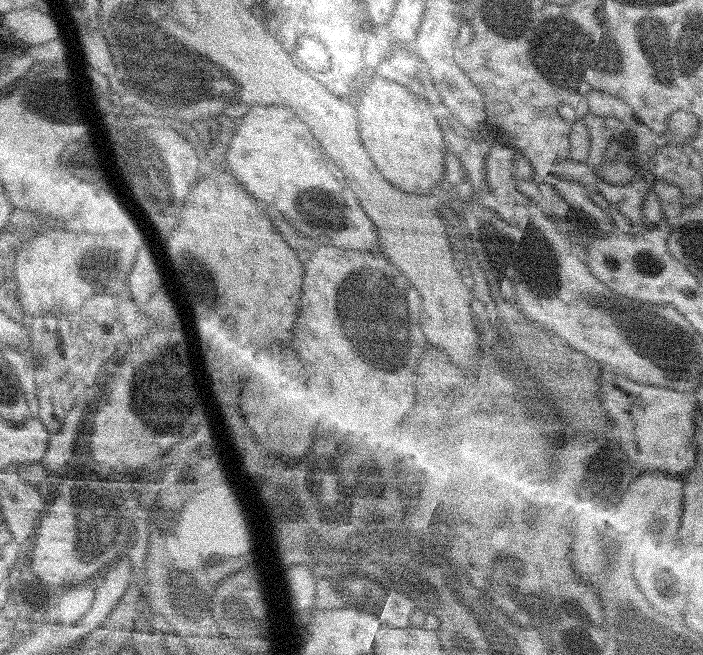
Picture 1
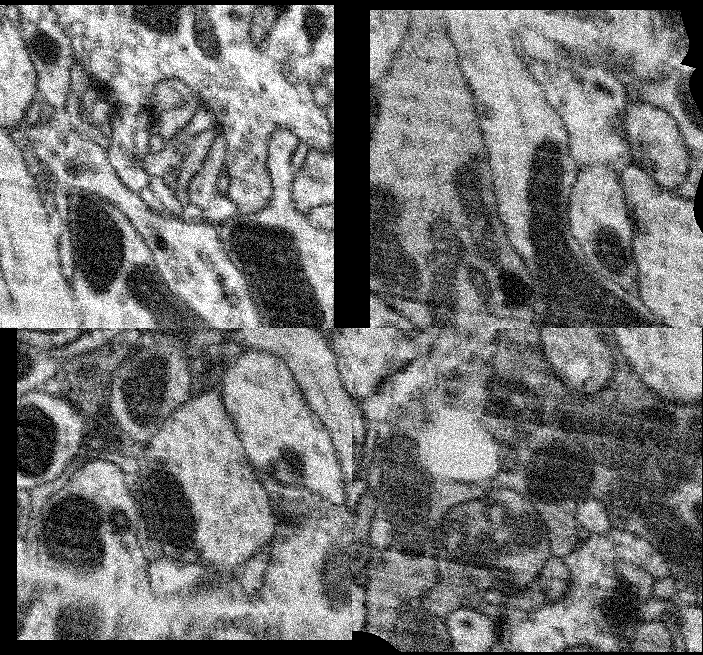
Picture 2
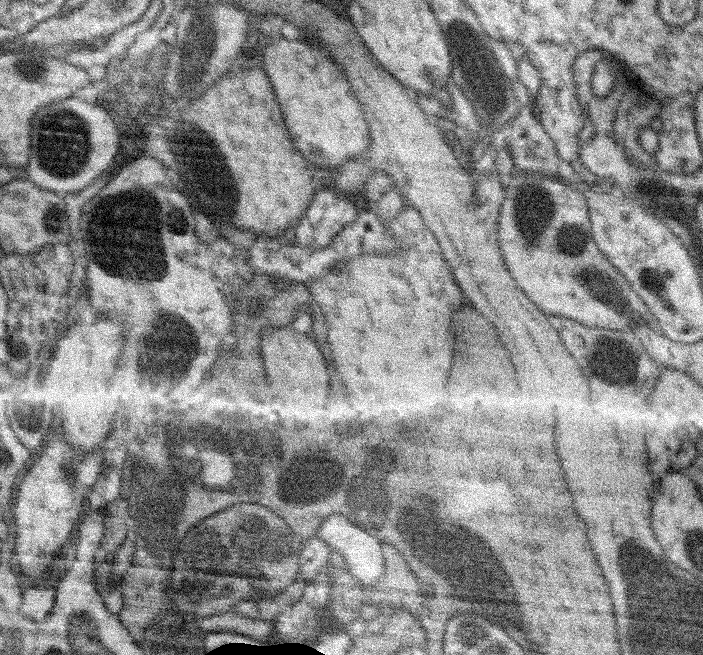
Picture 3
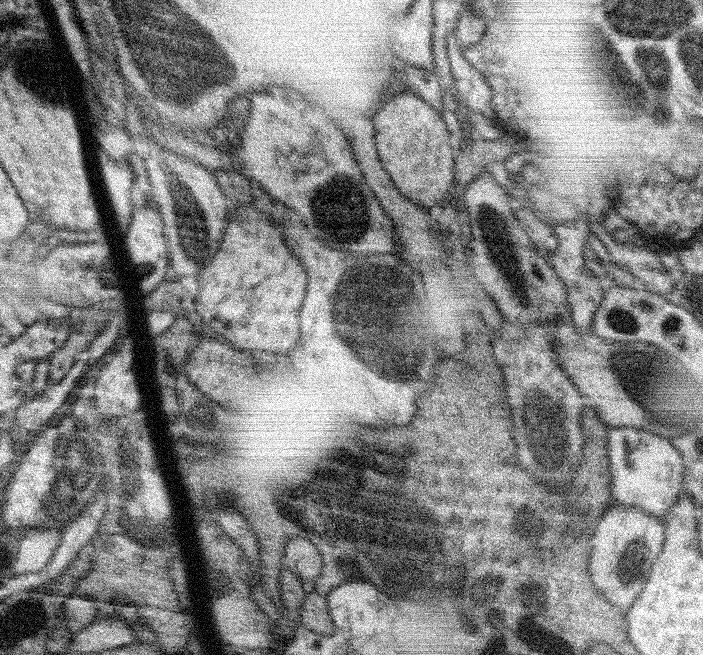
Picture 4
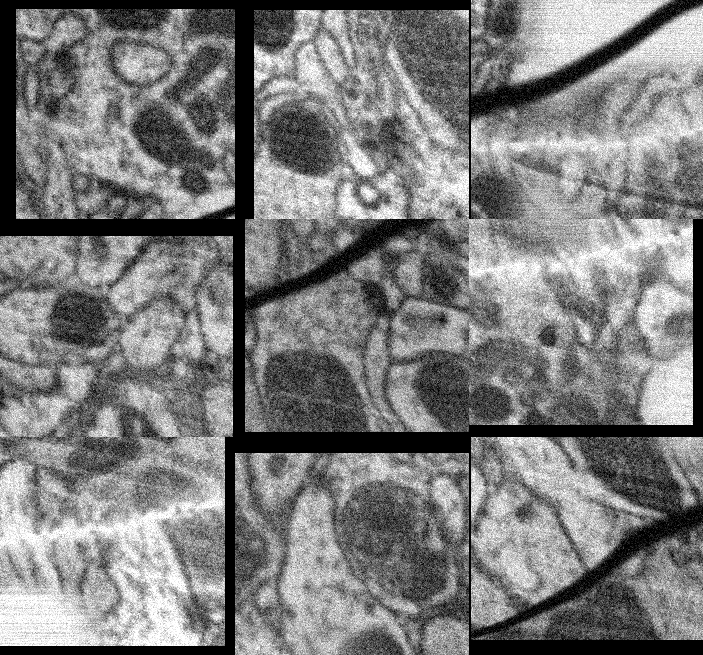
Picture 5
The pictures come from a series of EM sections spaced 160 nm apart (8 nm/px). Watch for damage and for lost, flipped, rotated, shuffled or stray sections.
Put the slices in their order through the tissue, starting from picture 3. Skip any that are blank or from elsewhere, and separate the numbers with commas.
3, 2, 1, 4, 5

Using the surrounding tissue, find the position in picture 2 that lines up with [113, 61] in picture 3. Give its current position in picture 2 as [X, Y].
[77, 360]

